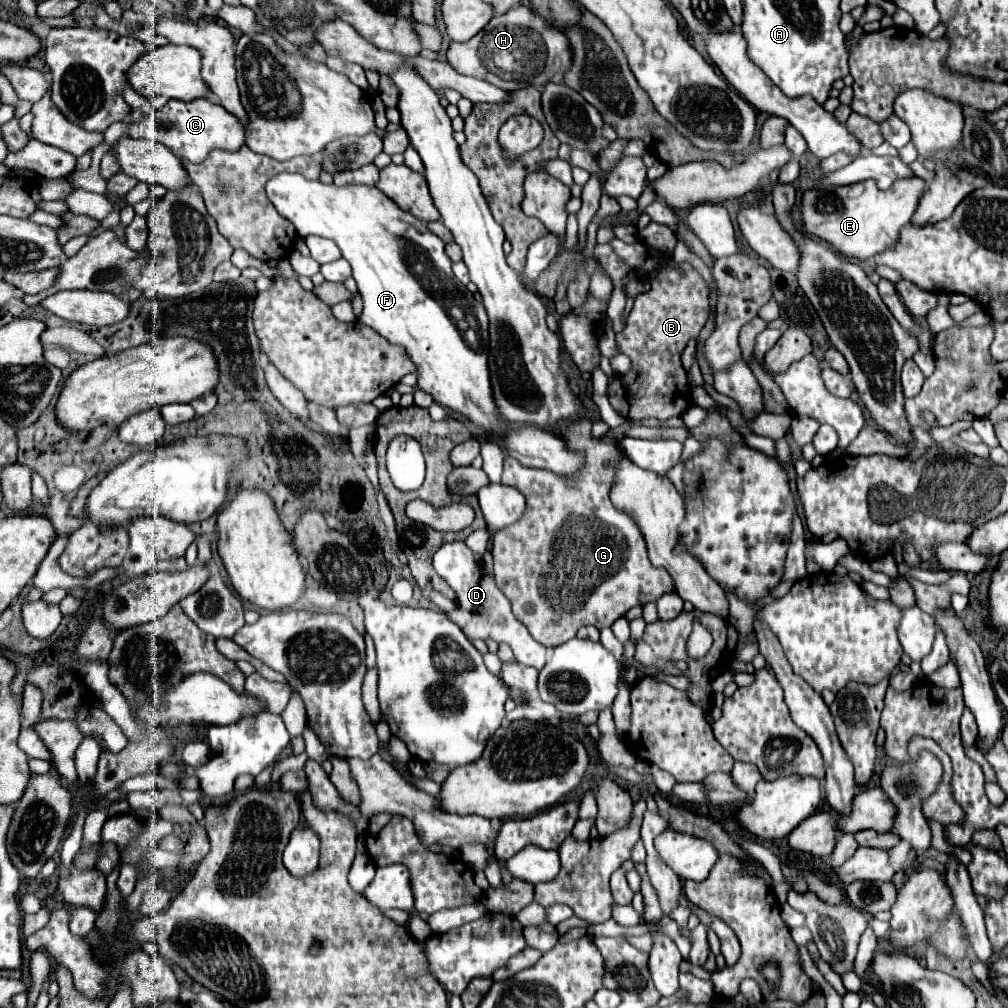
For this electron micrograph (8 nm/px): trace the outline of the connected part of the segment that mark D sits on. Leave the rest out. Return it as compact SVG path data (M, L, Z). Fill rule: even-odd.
M447 542L443 544L435 556L433 556L433 568L437 570L437 574L453 588L455 592L455 610L445 612L447 618L451 618L469 640L495 640L495 642L505 642L511 646L515 658L525 664L525 666L533 666L537 670L541 670L547 662L547 648L543 644L539 644L537 640L533 640L533 636L525 630L525 626L515 618L513 610L511 610L511 602L507 600L507 596L497 588L493 576L489 574L489 570L475 560L475 554L471 552L471 548L465 542Z

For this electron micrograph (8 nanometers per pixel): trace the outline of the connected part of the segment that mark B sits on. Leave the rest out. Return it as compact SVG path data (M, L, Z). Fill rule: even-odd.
M681 264L685 274L681 276L679 270L659 268L651 274L651 290L643 292L635 298L633 310L627 318L627 326L623 332L617 334L617 350L631 358L631 368L625 374L615 374L607 384L607 398L611 406L631 422L643 422L645 418L657 418L659 422L667 422L673 416L683 416L691 408L691 384L687 378L687 370L681 364L681 352L685 350L691 338L697 338L705 320L709 316L709 302L707 302L707 284L703 278L689 266Z

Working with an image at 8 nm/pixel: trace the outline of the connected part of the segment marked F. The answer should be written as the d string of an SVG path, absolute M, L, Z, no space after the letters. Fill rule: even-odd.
M281 172L265 184L265 192L269 202L275 204L277 212L295 226L301 238L315 234L337 242L343 258L353 268L353 278L365 304L357 320L379 332L389 342L399 344L407 350L419 372L417 388L429 392L437 404L453 408L459 414L467 416L483 432L499 434L501 418L491 396L491 382L487 370L487 314L483 304L479 304L473 294L455 278L451 270L451 260L443 250L443 240L431 234L423 220L399 210L399 206L395 206L395 202L391 202L375 186L337 186L325 184L321 180L309 180L297 172Z

